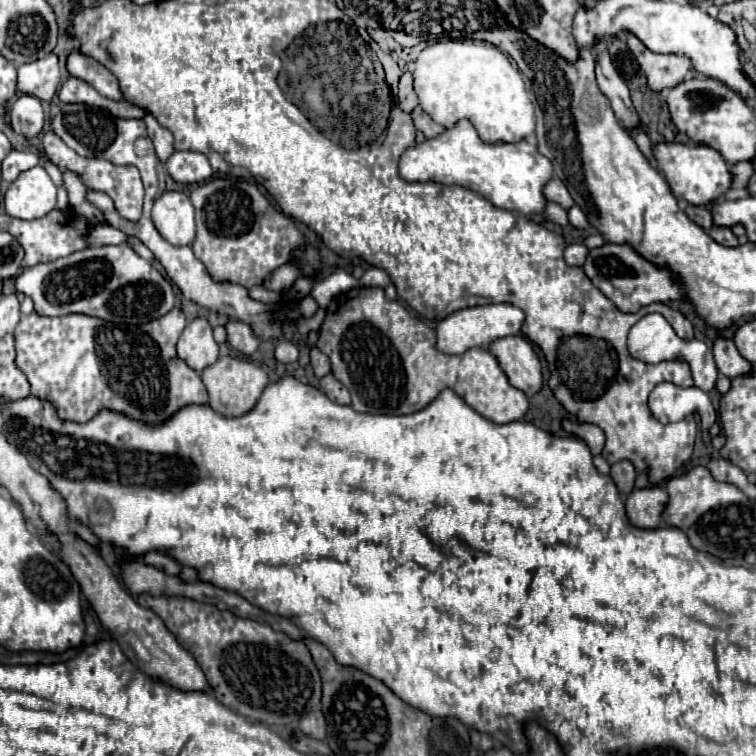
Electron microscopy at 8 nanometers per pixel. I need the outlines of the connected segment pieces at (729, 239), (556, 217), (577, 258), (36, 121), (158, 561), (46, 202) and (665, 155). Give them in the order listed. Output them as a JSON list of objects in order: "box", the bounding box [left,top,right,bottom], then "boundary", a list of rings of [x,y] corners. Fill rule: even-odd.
[{"box":[710,225,740,247],"boundary":[[[712,225],[712,229],[710,229],[710,237],[712,237],[716,243],[720,243],[720,245],[728,245],[728,247],[734,247],[734,245],[740,243],[728,227]]]},{"box":[544,203,568,227],"boundary":[[[546,203],[544,217],[546,217],[546,219],[550,219],[552,223],[560,225],[560,227],[566,227],[566,225],[568,225],[568,215],[566,215],[566,209],[558,207],[558,203]]]},{"box":[564,245,588,267],"boundary":[[[568,245],[564,249],[564,259],[566,259],[568,265],[580,265],[582,267],[586,253],[588,253],[588,249],[584,245]]]},{"box":[10,95,44,139],"boundary":[[[20,95],[10,109],[12,129],[26,139],[34,139],[44,127],[44,109],[38,97]]]},{"box":[144,551,182,575],"boundary":[[[150,551],[150,553],[146,553],[146,555],[144,555],[144,563],[154,565],[154,567],[158,567],[158,569],[170,573],[170,575],[178,575],[180,569],[182,569],[180,563],[178,563],[174,557],[170,557],[170,555],[166,555],[166,553],[160,553],[160,551]]]},{"box":[4,165,56,219],"boundary":[[[42,165],[24,171],[4,193],[4,209],[16,219],[40,219],[56,207],[56,185]]]},{"box":[652,143,730,205],"boundary":[[[658,143],[652,147],[654,165],[668,181],[674,197],[688,201],[692,205],[708,205],[722,197],[730,187],[728,165],[718,151],[708,145],[686,145],[686,143]]]}]

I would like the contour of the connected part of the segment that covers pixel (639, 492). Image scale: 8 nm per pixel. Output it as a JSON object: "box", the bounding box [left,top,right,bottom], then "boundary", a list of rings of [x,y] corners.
{"box":[626,487,668,527],"boundary":[[[646,487],[634,489],[626,497],[626,513],[634,527],[660,527],[662,513],[666,509],[668,495],[664,487]]]}

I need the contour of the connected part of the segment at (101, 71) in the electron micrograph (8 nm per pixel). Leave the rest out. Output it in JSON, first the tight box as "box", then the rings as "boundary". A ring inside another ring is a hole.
{"box":[66,49,122,99],"boundary":[[[74,49],[68,59],[66,59],[66,69],[70,75],[84,79],[86,83],[94,85],[94,89],[98,89],[104,97],[110,99],[122,99],[122,93],[118,89],[118,79],[114,77],[112,71],[108,71],[102,63],[98,63],[96,59],[80,53],[78,49]]]}

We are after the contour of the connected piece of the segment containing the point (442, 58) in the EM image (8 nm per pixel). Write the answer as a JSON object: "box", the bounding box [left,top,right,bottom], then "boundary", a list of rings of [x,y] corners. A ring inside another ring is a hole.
{"box":[414,41,536,143],"boundary":[[[442,41],[426,47],[414,61],[414,89],[420,107],[438,125],[448,129],[458,119],[468,119],[484,143],[516,143],[536,129],[534,105],[520,71],[486,41]]]}

